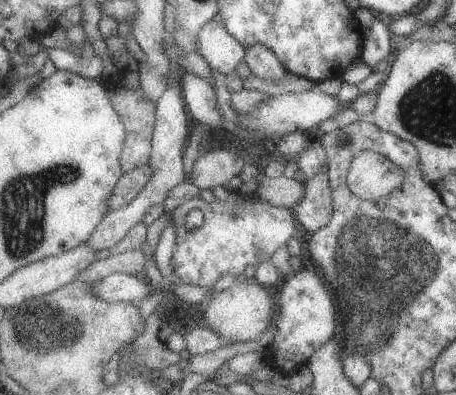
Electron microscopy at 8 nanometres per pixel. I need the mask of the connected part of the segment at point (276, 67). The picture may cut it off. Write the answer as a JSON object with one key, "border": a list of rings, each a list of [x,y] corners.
{"border":[[[253,44],[251,48],[245,49],[244,62],[247,63],[253,76],[257,76],[257,78],[261,78],[265,82],[267,80],[275,82],[275,80],[285,76],[285,68],[275,57],[275,54],[261,46],[261,44]]]}

